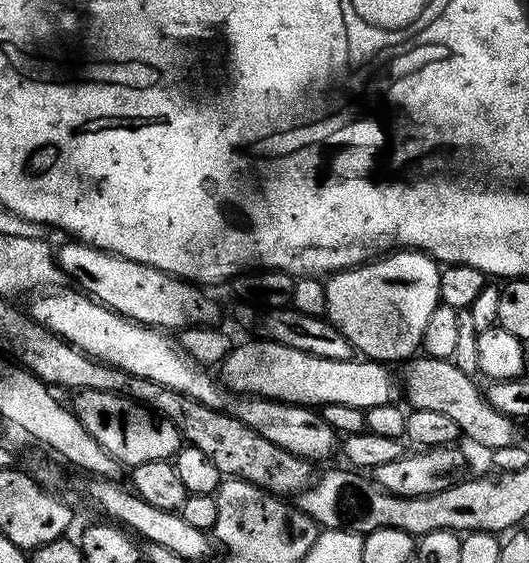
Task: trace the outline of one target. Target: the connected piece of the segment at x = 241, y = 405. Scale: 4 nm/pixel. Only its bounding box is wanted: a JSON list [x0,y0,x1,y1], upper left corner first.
[226,396,338,462]

